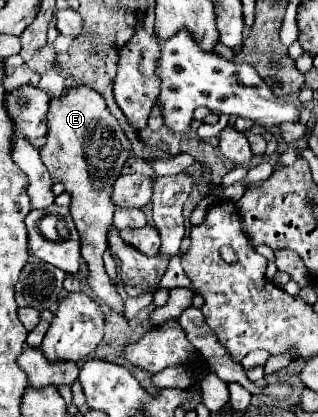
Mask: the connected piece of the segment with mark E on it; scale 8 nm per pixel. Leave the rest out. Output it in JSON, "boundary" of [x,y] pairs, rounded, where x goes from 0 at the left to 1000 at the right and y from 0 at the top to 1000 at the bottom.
{"boundary":[[[264,199],[214,209],[201,228],[164,233],[151,261],[151,319],[145,348],[126,357],[126,381],[151,400],[164,434],[189,434],[201,453],[226,468],[220,511],[252,554],[258,578],[258,616],[270,621],[283,655],[277,674],[314,722],[340,727],[365,746],[390,746],[384,712],[352,688],[327,631],[321,607],[340,597],[333,554],[352,544],[358,487],[346,482],[346,463],[358,453],[358,429],[384,415],[396,381],[409,376],[415,348],[377,305],[377,290],[346,276],[333,242],[289,209]]]}

